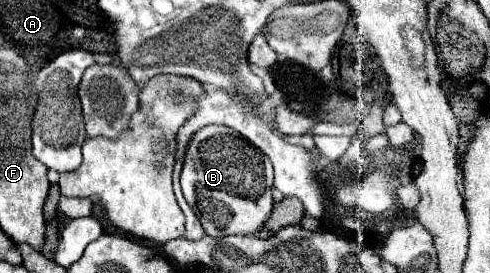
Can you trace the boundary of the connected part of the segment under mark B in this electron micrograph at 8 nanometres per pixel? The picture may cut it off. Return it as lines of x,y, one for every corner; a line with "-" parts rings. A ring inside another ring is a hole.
206,126
198,130
186,150
184,168
180,174
182,192
194,214
198,216
202,228
210,238
222,238
222,236
248,236
258,230
262,230
262,224
266,224
270,212
274,210
272,200
272,188
274,188
274,172
270,160
254,148
248,140
234,136
226,126

